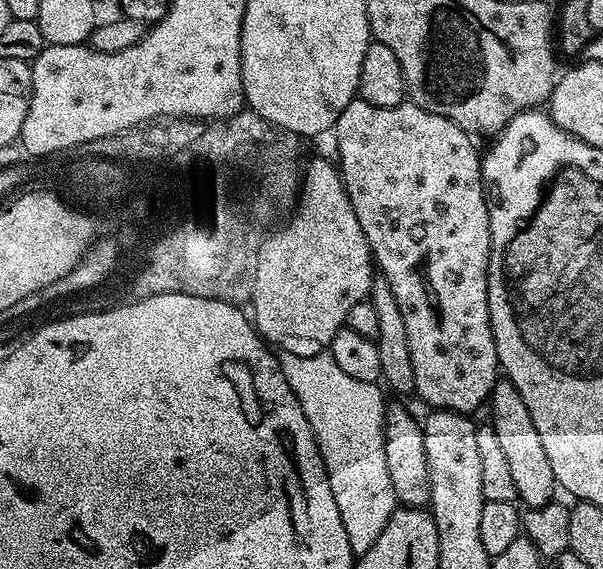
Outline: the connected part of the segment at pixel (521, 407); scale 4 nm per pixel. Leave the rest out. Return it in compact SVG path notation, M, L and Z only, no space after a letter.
M506 378L498 379L493 385L490 394L489 409L491 408L491 425L499 439L503 452L510 465L511 476L514 477L518 499L530 509L542 507L543 504L554 501L557 493L557 485L554 480L554 472L551 469L547 452L543 449L543 442L539 434L535 432L534 421L527 410L523 398L518 390Z

